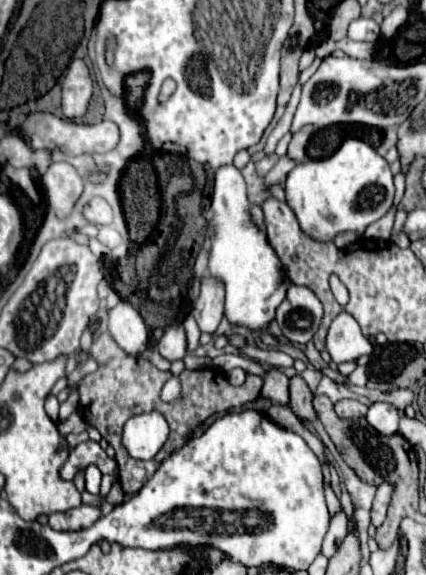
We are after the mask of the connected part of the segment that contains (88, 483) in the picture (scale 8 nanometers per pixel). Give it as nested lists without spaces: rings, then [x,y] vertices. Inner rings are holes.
[[[89,465],[85,469],[85,489],[93,495],[99,493],[99,485],[101,485],[101,471],[97,469],[97,465]]]

